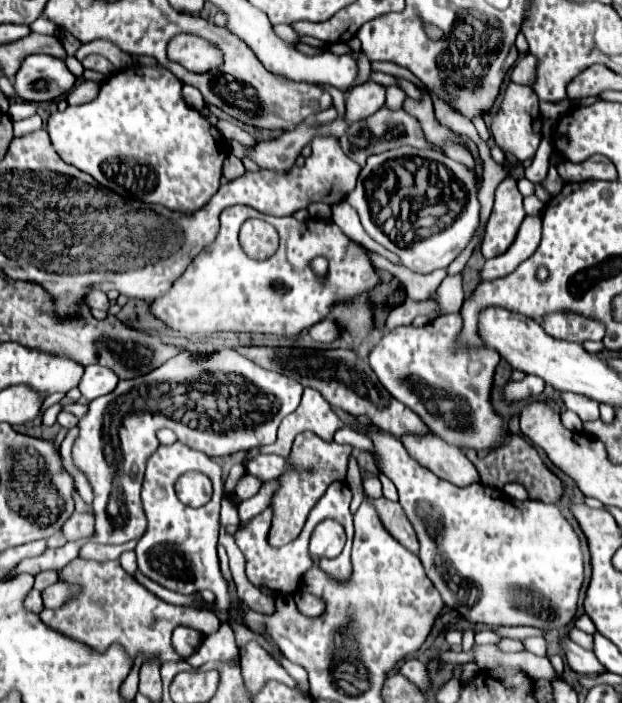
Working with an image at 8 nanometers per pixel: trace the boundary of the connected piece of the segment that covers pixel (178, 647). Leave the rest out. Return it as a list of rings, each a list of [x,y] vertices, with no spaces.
[[[187,626],[175,628],[173,636],[171,636],[173,650],[185,660],[197,652],[201,642],[203,642],[203,634],[199,630],[193,630],[193,628],[187,628]]]

